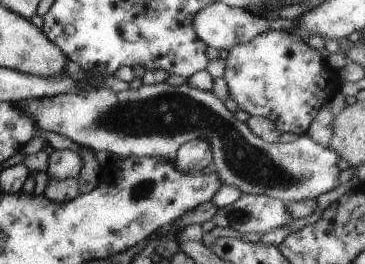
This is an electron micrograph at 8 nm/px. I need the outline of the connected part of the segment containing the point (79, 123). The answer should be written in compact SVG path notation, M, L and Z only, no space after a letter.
M168 82L148 85L142 84L138 90L130 88L121 92L112 92L108 88L90 90L72 90L52 98L19 102L22 110L30 114L40 129L54 132L80 145L82 148L117 155L122 158L156 157L166 159L168 154L177 152L182 144L193 139L208 140L213 149L213 162L223 185L236 186L243 194L265 195L286 202L315 200L338 185L340 169L339 158L334 152L316 144L310 134L304 133L288 144L265 142L257 138L250 128L238 122L235 114L224 105L224 100L217 98L212 90L192 88L187 83L171 86Z

